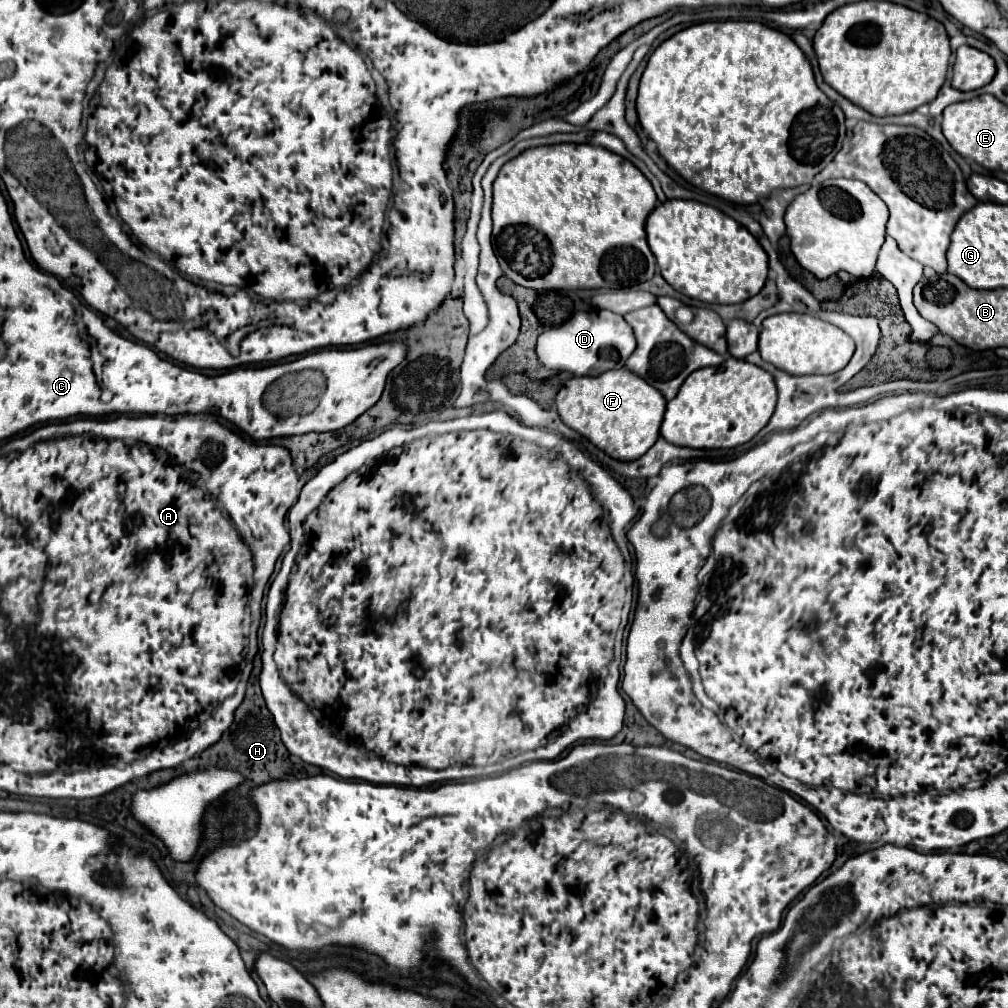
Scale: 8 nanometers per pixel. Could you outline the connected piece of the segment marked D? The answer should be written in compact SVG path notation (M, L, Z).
M579 311L561 327L553 327L539 335L537 339L537 357L547 369L557 369L557 371L567 371L573 375L603 375L605 371L611 369L621 369L627 361L627 357L635 349L635 335L633 329L627 325L627 321L611 311Z

